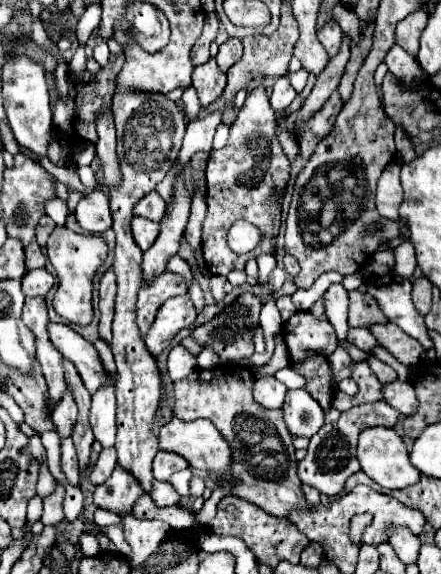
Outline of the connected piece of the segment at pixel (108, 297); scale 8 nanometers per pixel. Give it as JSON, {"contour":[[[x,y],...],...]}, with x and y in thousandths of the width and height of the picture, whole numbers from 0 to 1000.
{"contour":[[[245,469],[227,486],[227,587],[249,598],[254,591],[254,552],[259,552],[259,524],[263,524],[263,479]]]}

